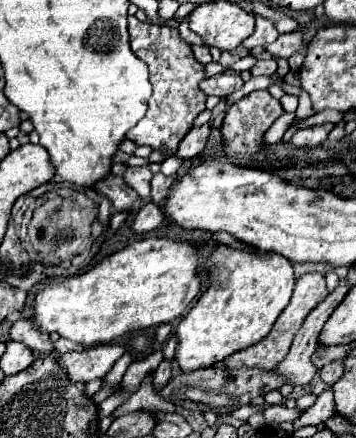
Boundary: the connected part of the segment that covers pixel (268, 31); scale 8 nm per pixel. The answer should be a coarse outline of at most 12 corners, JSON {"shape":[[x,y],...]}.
{"shape":[[256,16],[256,30],[242,42],[246,50],[278,38],[268,18]]}

